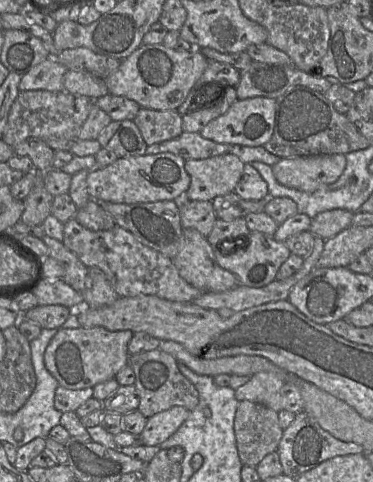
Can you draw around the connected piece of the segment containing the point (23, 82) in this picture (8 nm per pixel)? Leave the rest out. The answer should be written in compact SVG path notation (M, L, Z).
M49 57L21 76L19 91L65 91L63 76L67 68L55 58Z

